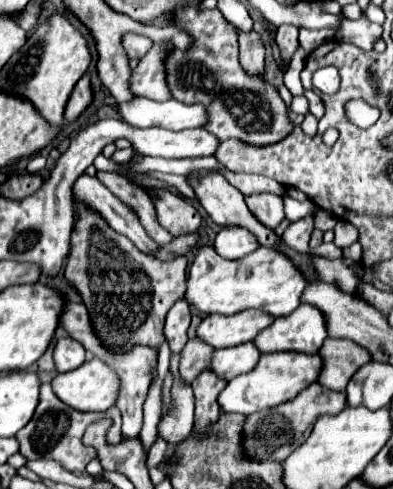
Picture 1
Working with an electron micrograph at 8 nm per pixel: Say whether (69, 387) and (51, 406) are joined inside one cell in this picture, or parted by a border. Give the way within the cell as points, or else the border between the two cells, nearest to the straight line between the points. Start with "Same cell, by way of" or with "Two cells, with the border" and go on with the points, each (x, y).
Two cells, with the border (52, 376), (51, 385), (54, 394), (68, 404), (68, 406), (80, 412), (103, 412), (116, 405)

